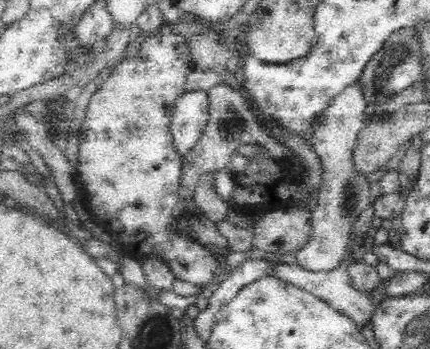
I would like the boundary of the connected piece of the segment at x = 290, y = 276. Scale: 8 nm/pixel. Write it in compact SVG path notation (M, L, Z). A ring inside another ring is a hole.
M344 259L338 268L329 271L309 271L299 265L279 263L276 265L276 272L273 272L272 275L282 278L283 281L290 282L291 285L302 286L303 289L310 290L311 293L323 298L323 301L346 314L355 324L363 329L367 324L372 325L377 305L373 303L371 297L366 296L360 289L351 285L348 273L350 263L350 259Z

